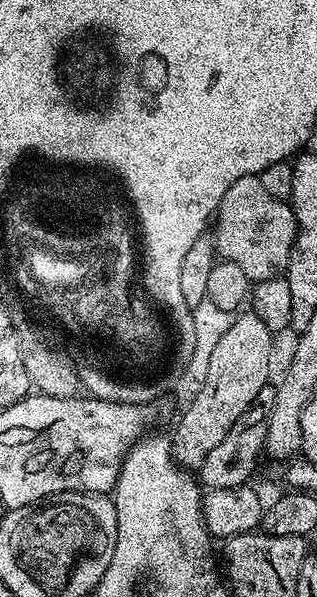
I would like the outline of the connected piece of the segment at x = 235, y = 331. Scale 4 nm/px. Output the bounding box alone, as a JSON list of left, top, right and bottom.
[172,309,272,473]

